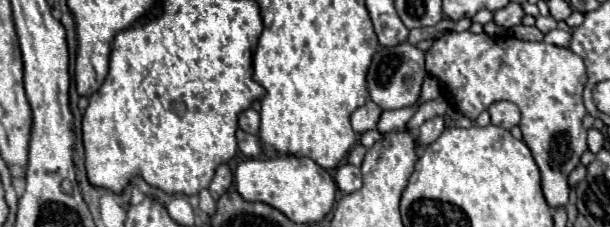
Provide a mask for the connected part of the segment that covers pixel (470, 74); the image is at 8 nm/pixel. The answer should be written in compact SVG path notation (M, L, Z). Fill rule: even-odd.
M446 32L438 40L434 40L432 48L426 52L426 72L430 76L436 76L444 84L452 104L472 122L478 118L480 112L484 112L498 100L514 102L522 112L520 128L524 134L524 142L532 150L532 156L542 174L542 192L546 202L550 206L564 206L568 202L568 174L580 164L580 156L588 150L586 128L582 126L582 118L586 116L586 108L582 104L586 66L580 56L576 56L570 48L560 48L546 42L526 42L514 36L490 38L486 32Z

